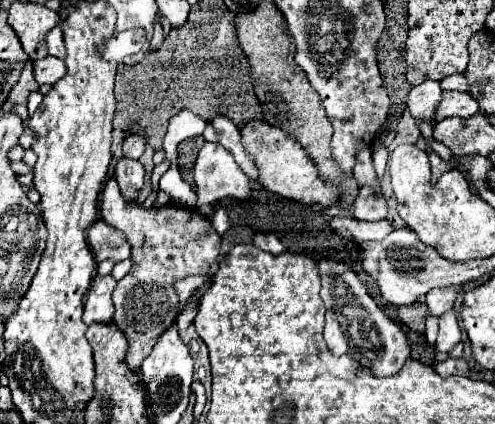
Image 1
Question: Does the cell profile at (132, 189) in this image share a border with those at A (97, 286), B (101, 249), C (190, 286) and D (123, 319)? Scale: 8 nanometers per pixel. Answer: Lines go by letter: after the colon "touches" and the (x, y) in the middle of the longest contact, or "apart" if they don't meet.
A: apart
B: apart
C: apart
D: touches (121, 194)

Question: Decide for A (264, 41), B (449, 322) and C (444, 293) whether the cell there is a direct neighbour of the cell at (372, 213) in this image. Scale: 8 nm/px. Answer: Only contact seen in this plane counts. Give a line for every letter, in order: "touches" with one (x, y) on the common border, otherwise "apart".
A: touches (353, 203)
B: apart
C: apart

